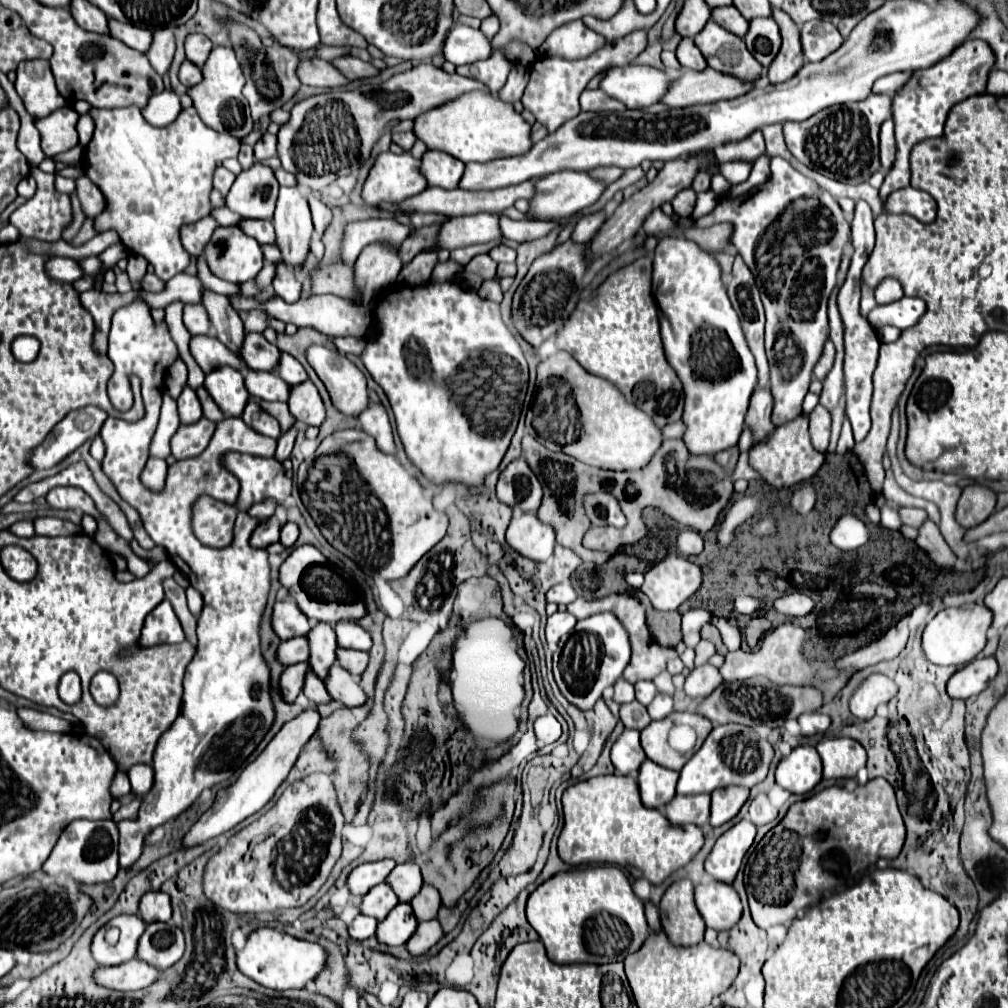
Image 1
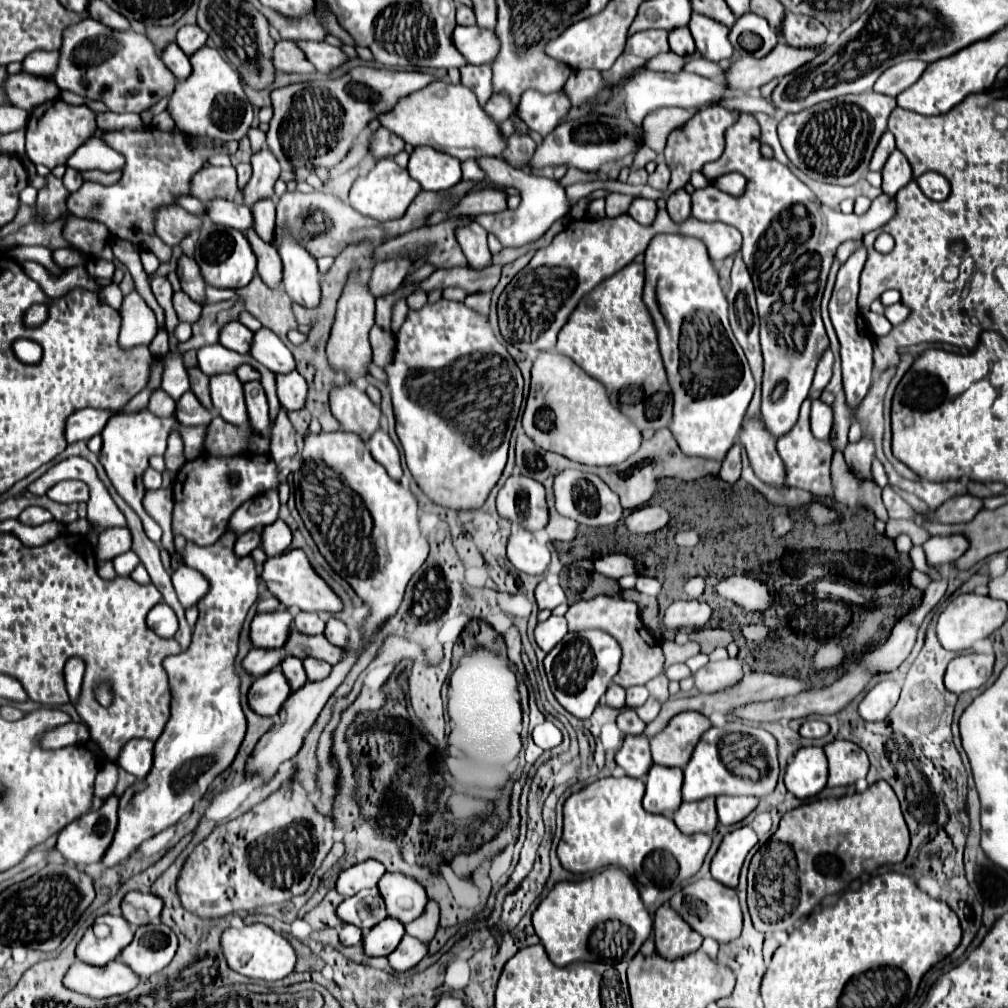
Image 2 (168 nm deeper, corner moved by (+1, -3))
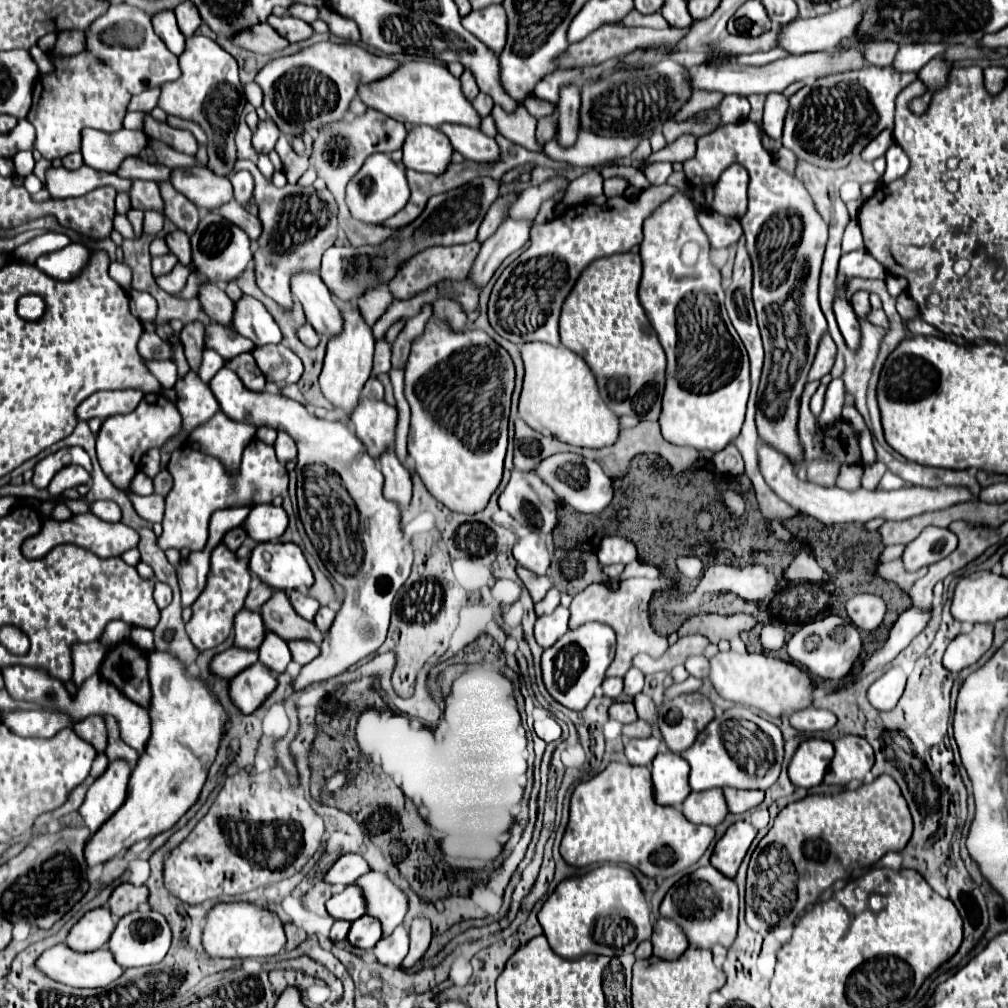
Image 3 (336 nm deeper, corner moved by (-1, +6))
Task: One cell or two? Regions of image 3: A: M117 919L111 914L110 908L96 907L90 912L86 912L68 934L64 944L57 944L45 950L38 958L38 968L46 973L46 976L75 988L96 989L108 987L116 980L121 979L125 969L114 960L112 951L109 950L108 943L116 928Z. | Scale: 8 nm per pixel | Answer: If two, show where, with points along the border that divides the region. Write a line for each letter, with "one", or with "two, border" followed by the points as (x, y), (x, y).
A: two, border (66, 942), (70, 947), (80, 952), (107, 947)

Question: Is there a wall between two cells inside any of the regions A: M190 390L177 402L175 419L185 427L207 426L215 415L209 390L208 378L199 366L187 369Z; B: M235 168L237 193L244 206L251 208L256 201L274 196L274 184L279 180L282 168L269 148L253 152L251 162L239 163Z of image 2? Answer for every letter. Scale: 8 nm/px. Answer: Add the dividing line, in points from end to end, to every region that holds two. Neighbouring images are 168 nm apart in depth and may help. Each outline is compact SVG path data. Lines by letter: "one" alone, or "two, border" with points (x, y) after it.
A: two, border (191, 389), (197, 400), (205, 408), (212, 411)
B: two, border (251, 162), (250, 168), (252, 172), (239, 195)

